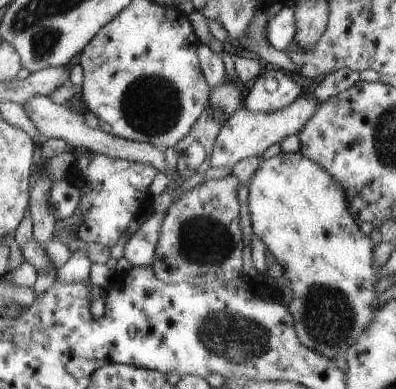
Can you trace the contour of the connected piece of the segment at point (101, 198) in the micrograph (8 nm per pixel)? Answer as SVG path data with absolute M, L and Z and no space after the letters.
M83 154L78 158L77 166L81 169L84 183L80 184L83 198L77 206L77 214L83 214L81 223L74 229L77 237L86 244L103 244L111 248L119 242L131 220L145 213L150 196L149 185L158 170L151 164L114 159L101 154Z

